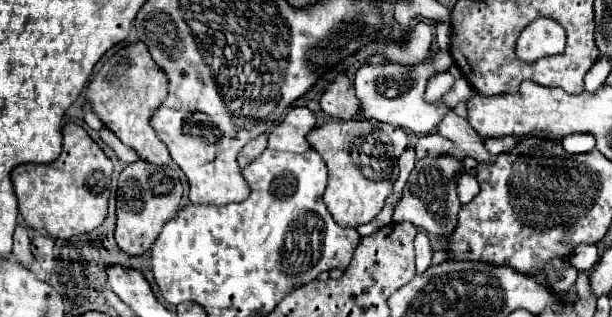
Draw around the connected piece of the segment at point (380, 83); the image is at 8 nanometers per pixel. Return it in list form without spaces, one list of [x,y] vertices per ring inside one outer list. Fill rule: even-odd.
[[[437,51],[433,57],[429,57],[425,63],[419,63],[419,65],[397,65],[397,63],[395,65],[393,63],[363,65],[355,75],[355,91],[363,105],[363,117],[383,121],[383,123],[389,123],[395,127],[403,127],[417,135],[431,133],[443,121],[443,117],[449,109],[455,109],[457,103],[469,101],[475,95],[469,81],[465,81],[461,77],[455,81],[455,85],[445,93],[445,97],[441,101],[437,101],[437,103],[425,101],[425,89],[427,89],[429,77],[433,77],[437,73],[445,73],[451,67],[451,61],[449,59],[445,61],[443,53],[447,53],[447,51]]]

